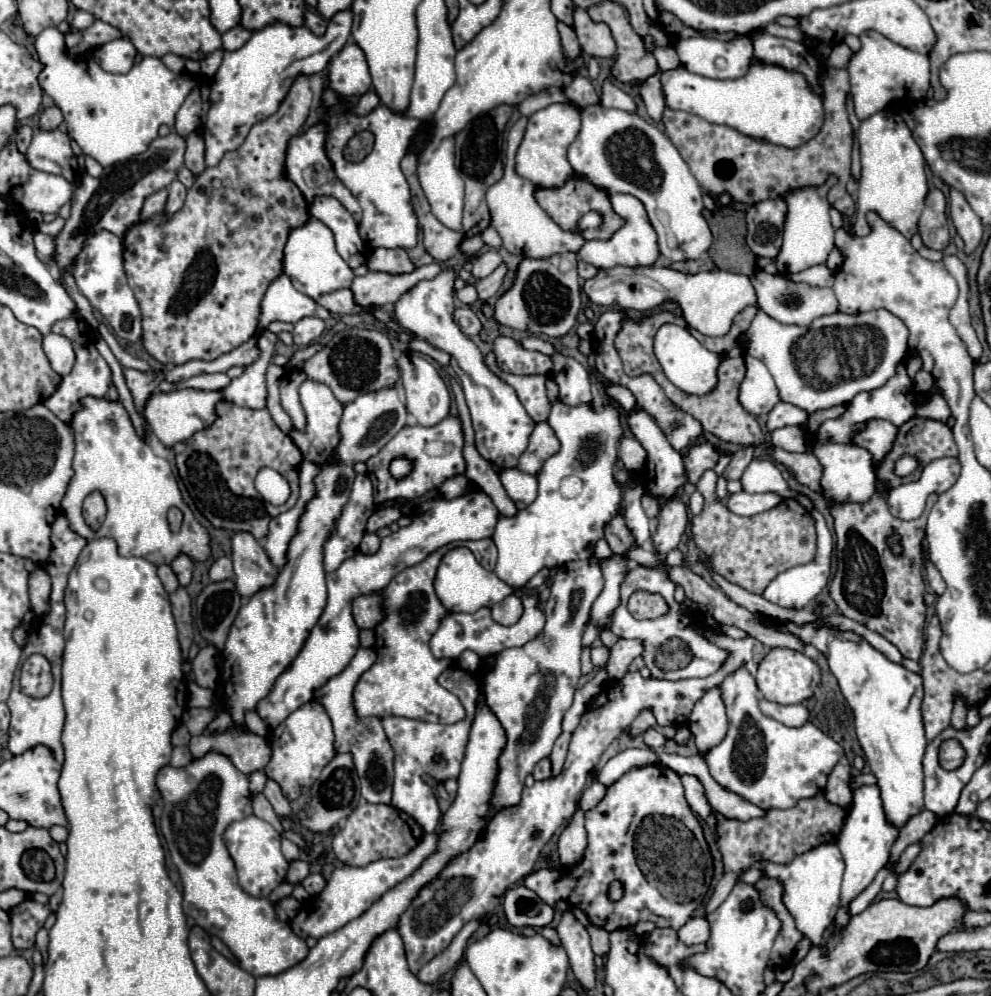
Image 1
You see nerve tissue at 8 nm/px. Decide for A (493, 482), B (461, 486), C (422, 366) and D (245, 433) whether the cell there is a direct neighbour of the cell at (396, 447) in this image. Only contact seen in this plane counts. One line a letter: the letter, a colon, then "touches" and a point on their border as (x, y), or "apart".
A: touches (463, 442)
B: touches (448, 479)
C: touches (434, 425)
D: apart

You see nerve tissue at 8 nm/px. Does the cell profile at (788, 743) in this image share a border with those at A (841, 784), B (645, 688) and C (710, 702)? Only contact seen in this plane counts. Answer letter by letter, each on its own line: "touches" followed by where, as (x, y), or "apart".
A: touches (831, 771)
B: touches (730, 673)
C: touches (726, 718)

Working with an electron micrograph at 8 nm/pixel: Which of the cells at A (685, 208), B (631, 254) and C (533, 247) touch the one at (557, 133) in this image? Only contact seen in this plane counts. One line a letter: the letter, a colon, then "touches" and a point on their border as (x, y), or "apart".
A: touches (573, 141)
B: apart
C: touches (515, 154)

